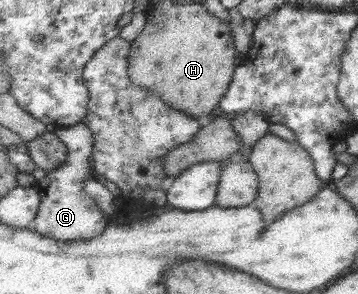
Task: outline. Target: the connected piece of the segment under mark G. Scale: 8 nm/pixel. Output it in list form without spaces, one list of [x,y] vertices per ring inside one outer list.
[[[83,123],[54,128],[54,132],[67,144],[69,148],[68,159],[62,167],[55,171],[46,172],[46,175],[38,180],[35,186],[38,188],[43,200],[40,205],[38,217],[34,222],[34,229],[46,237],[60,239],[61,241],[85,240],[98,237],[106,231],[108,220],[104,218],[104,212],[96,204],[92,196],[86,194],[84,182],[88,178],[98,178],[90,156],[94,154],[95,138],[92,130]]]

